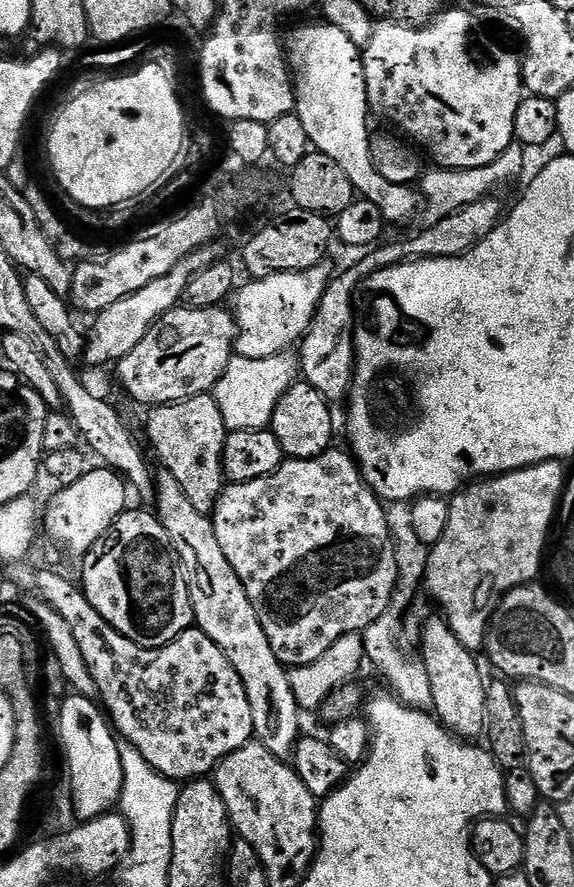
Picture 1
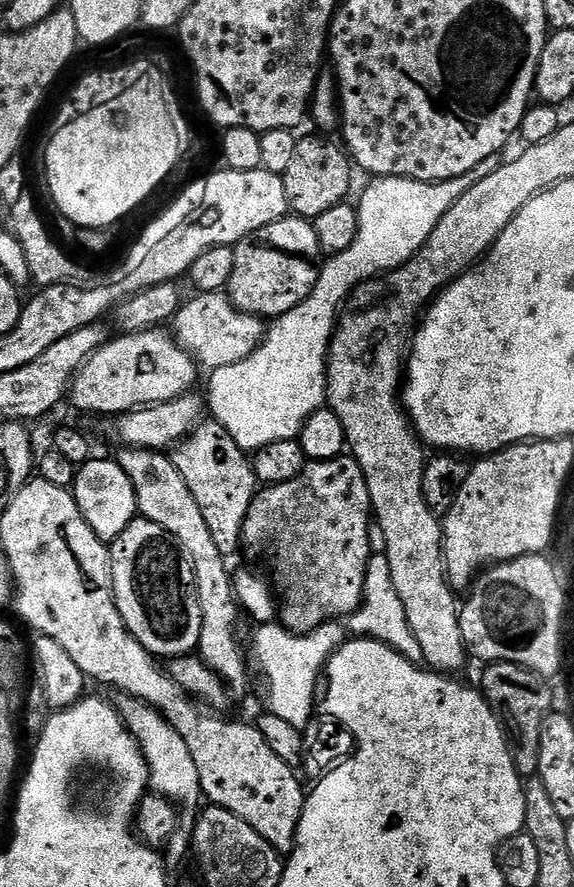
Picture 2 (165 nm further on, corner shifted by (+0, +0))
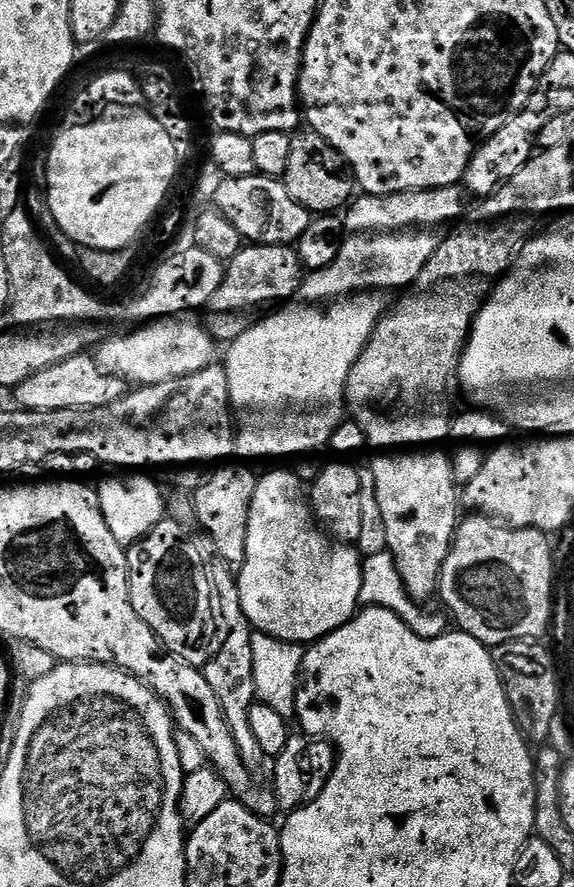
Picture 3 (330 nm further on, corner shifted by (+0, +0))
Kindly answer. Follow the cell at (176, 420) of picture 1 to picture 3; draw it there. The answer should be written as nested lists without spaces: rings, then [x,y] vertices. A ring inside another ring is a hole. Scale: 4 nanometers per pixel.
[[[224,462],[215,469],[216,472],[197,492],[194,492],[192,501],[196,511],[198,528],[208,535],[215,555],[226,566],[239,570],[246,562],[246,526],[250,526],[250,502],[254,502],[257,473],[252,473],[247,463],[232,464]]]

